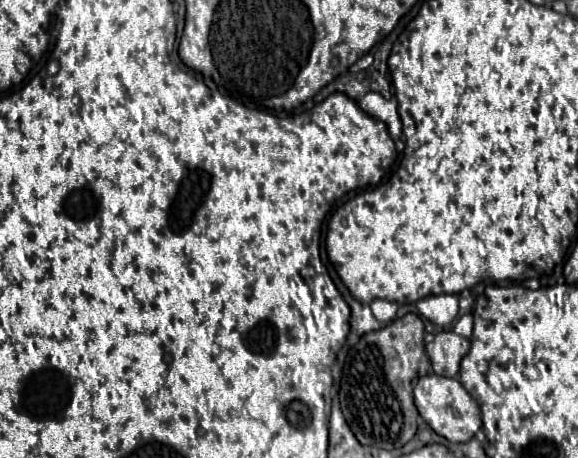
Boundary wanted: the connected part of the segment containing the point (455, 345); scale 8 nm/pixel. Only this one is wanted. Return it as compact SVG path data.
M441 331L431 343L427 343L427 355L433 371L443 377L457 377L459 363L469 351L469 339L453 333Z

